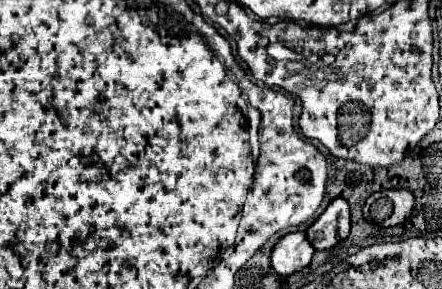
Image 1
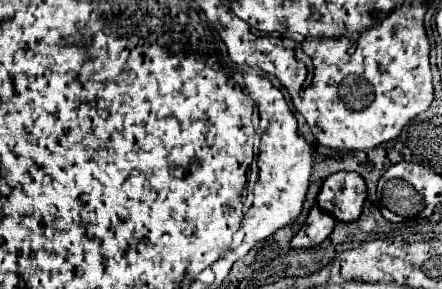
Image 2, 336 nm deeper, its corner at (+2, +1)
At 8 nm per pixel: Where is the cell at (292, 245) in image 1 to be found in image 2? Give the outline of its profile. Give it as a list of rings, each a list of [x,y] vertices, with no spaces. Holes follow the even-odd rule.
[[[313,206],[301,230],[293,236],[291,248],[305,248],[305,250],[315,248],[331,234],[333,226],[335,226],[335,220],[331,218],[331,214],[321,212],[319,206]]]

